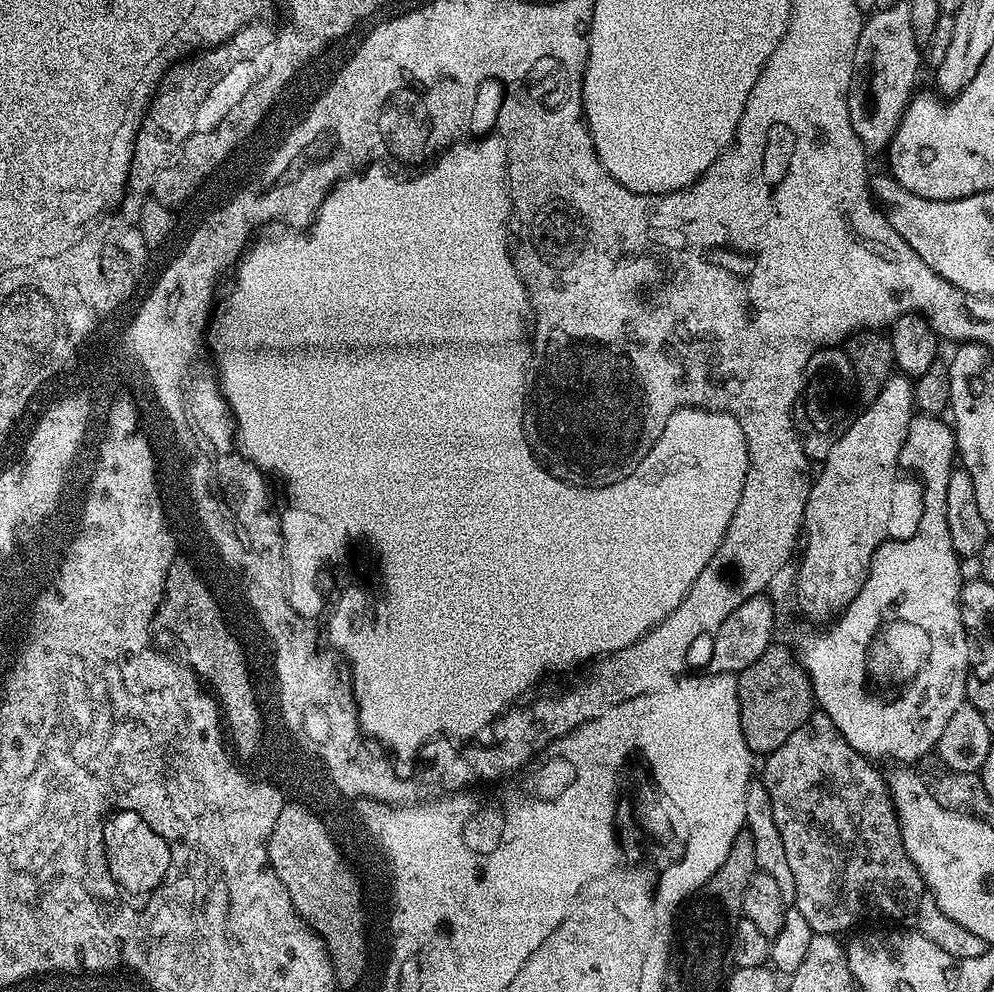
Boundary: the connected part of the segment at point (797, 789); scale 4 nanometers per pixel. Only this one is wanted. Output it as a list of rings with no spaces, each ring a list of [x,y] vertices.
[[[819,710],[813,711],[812,717],[802,726],[798,726],[798,730],[794,730],[794,734],[790,734],[790,738],[786,738],[782,746],[778,746],[778,750],[767,753],[765,760],[768,761],[764,764],[762,779],[770,794],[770,806],[774,806],[774,822],[778,822],[778,834],[782,834],[782,846],[786,846],[786,859],[790,861],[790,871],[794,874],[796,891],[794,907],[802,914],[802,918],[806,918],[806,922],[810,922],[813,933],[841,934],[840,932],[854,927],[859,920],[864,920],[867,916],[889,916],[892,920],[900,920],[903,916],[911,917],[919,908],[920,899],[926,895],[926,889],[924,879],[918,874],[918,866],[910,862],[910,854],[906,854],[906,846],[902,846],[902,834],[892,805],[892,796],[888,793],[885,773],[883,771],[880,773],[876,769],[879,767],[874,766],[873,761],[858,750],[854,750],[854,746],[846,742],[846,738],[834,726],[831,718]]]

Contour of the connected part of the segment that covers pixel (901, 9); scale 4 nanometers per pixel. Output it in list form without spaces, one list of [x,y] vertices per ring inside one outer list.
[[[897,2],[890,10],[876,10],[865,19],[854,50],[852,81],[848,87],[848,117],[865,153],[883,153],[913,99],[916,71],[922,68],[922,48],[910,26],[910,6]]]

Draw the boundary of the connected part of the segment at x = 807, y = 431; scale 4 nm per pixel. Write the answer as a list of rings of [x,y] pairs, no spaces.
[[[840,346],[819,348],[804,367],[804,382],[794,405],[794,419],[798,435],[804,441],[804,453],[809,461],[822,462],[830,454],[834,442],[850,430],[852,421],[858,415],[858,389],[856,372],[847,351]]]

